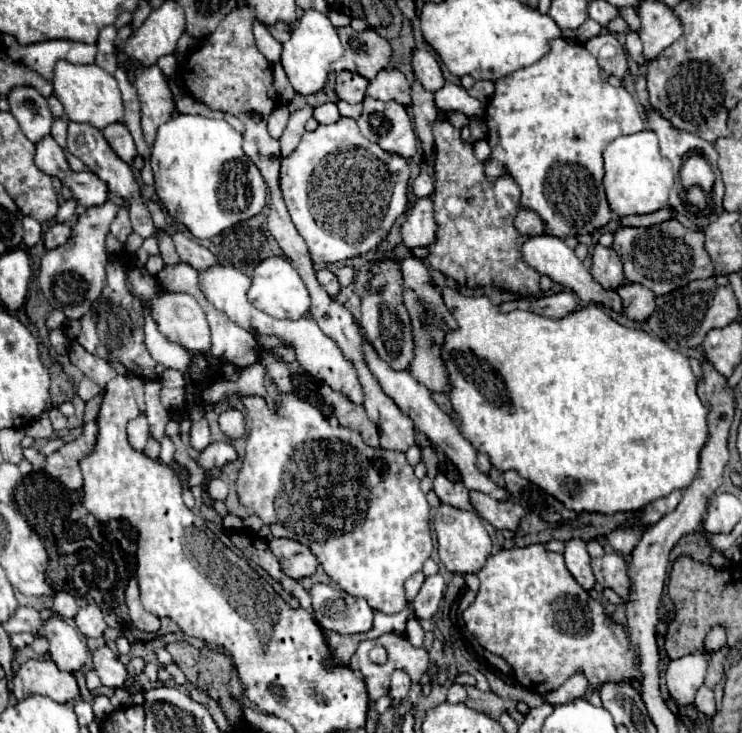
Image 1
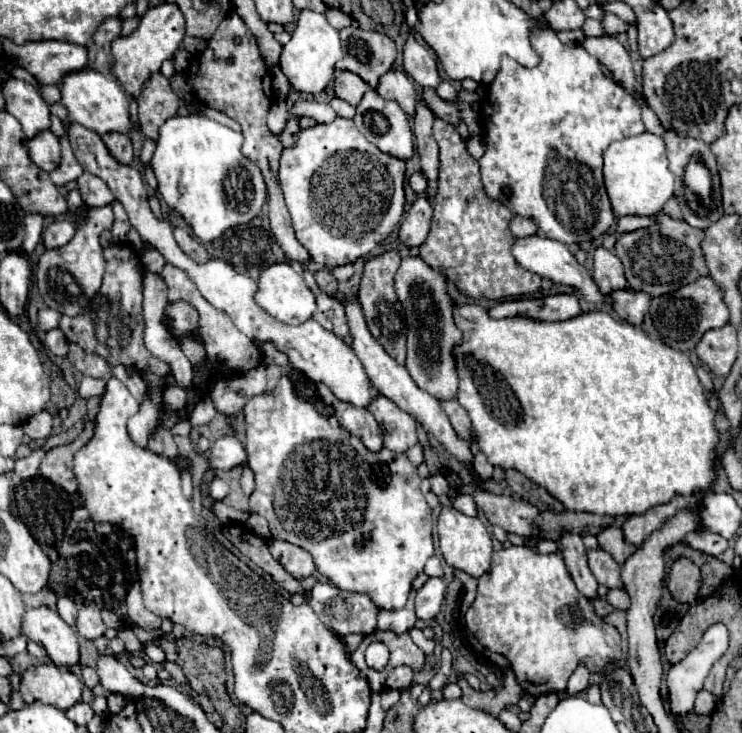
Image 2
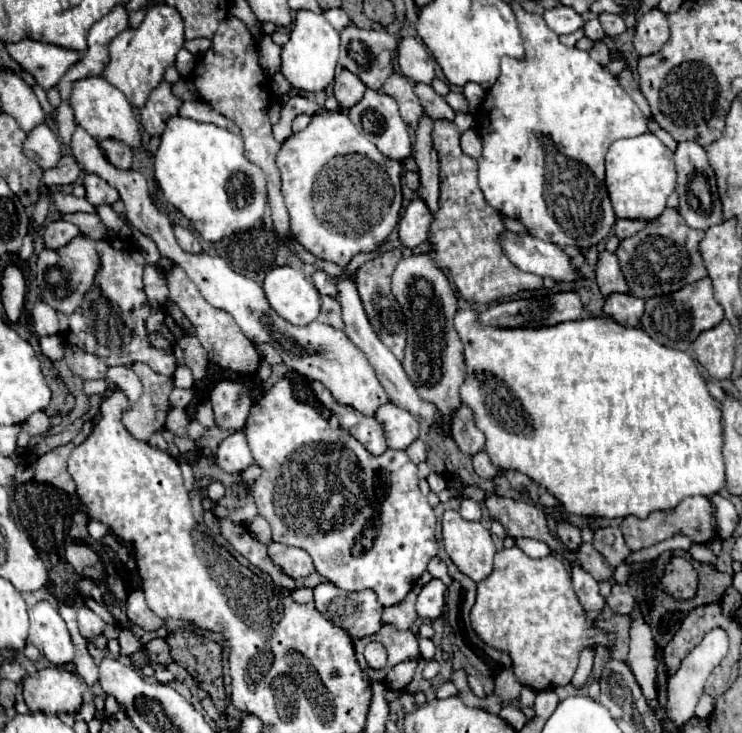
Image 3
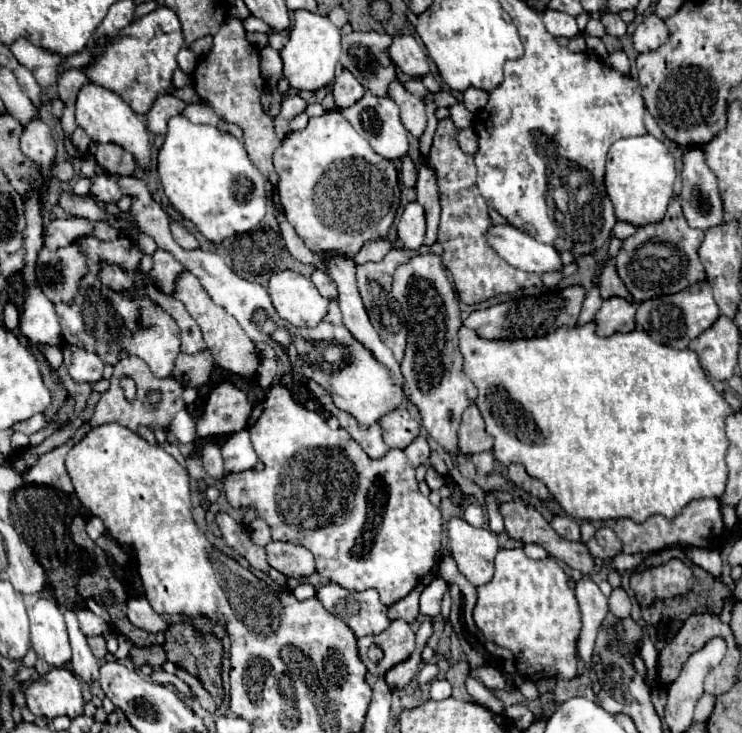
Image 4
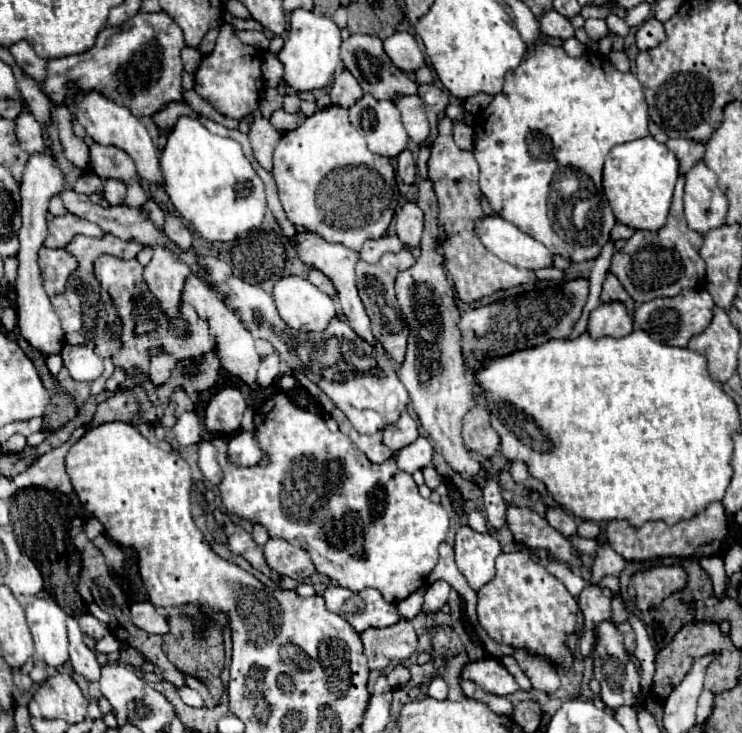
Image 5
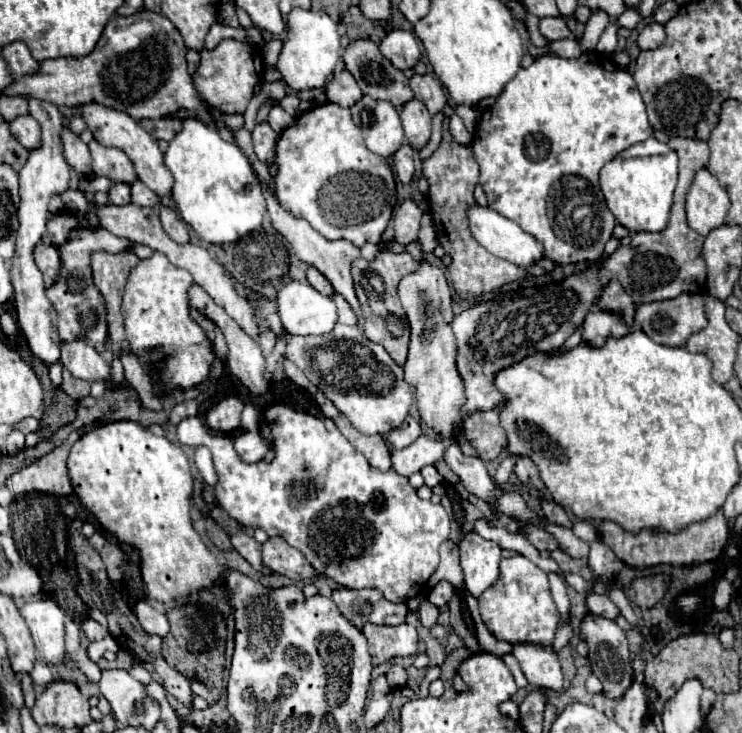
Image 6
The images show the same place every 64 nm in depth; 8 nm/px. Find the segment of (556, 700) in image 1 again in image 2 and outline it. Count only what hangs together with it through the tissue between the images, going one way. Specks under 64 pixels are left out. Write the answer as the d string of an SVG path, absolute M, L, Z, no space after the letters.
M580 664L576 668L576 672L570 676L566 692L570 695L578 694L578 692L584 692L590 684L590 670L586 668L586 664Z

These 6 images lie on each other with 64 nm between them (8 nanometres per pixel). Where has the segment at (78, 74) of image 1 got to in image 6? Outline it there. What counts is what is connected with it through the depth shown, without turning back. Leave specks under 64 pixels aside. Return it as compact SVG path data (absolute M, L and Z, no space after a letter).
M100 104L82 106L82 118L88 124L88 128L94 132L94 138L102 146L114 146L114 148L120 148L122 152L126 152L126 156L132 160L132 164L136 168L138 180L144 182L156 196L160 196L160 198L172 196L174 176L168 170L168 166L164 164L164 154L158 148L158 142L148 132L144 132L134 118L130 118L128 114L122 114L118 110L110 110L106 106L100 106Z

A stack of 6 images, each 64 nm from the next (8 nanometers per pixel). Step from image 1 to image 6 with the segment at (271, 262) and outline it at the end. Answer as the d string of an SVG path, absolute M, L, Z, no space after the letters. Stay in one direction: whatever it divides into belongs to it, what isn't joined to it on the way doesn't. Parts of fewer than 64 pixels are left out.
M288 282L278 294L278 312L284 328L294 336L322 336L338 322L338 308L330 296L322 296L308 282Z

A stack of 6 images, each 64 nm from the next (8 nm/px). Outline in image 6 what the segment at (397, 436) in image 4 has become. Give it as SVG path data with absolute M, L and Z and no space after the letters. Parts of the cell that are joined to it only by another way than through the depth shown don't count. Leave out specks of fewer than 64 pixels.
M408 416L406 422L404 422L400 428L392 430L392 432L386 436L386 446L388 446L390 450L402 450L402 448L410 446L412 442L416 442L420 436L422 436L422 426L420 426L420 422L414 420L412 416Z

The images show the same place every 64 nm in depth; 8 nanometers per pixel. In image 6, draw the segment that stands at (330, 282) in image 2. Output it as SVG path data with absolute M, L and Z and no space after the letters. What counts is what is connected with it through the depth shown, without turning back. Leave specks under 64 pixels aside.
M308 268L306 270L306 278L308 278L308 282L320 292L320 294L326 294L326 296L332 296L334 294L334 288L330 286L330 282L316 270L316 268Z

